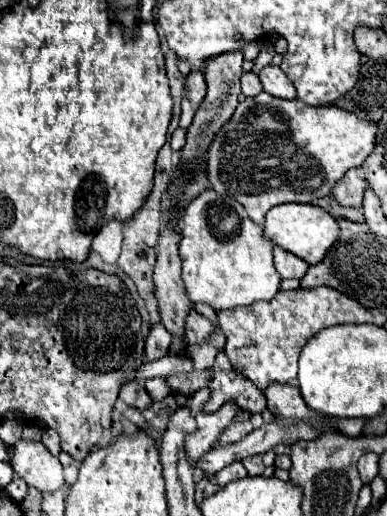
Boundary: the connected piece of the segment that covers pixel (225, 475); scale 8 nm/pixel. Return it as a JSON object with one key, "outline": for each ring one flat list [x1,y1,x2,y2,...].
{"outline":[[233,462,233,464,229,464,227,468,223,468,221,472,217,472,217,474,215,474,215,482,223,488,223,486,225,486,225,484,229,484,231,480,245,478,245,476,247,476,245,466,243,466,241,462]]}

